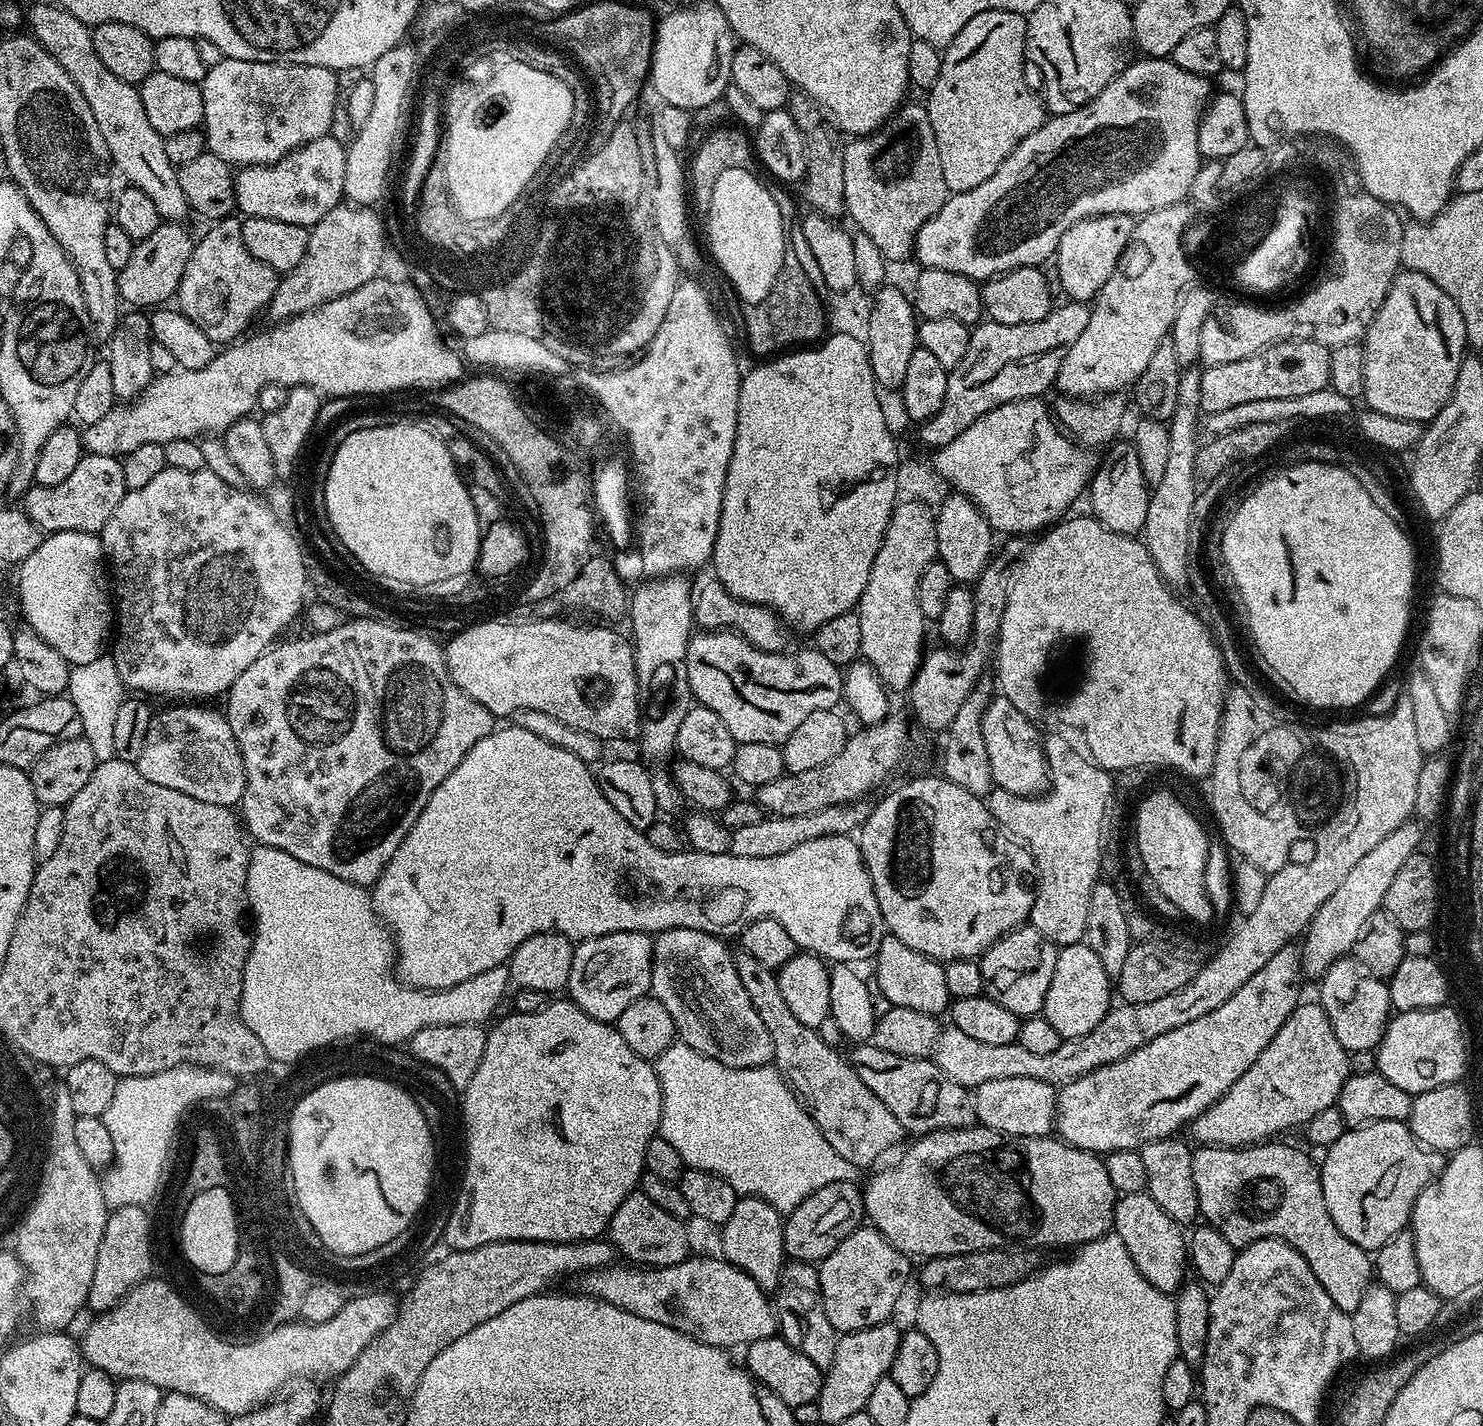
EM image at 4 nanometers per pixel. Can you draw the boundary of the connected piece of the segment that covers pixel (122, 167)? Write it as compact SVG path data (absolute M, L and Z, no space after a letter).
M52 2L52 4L36 4L32 9L28 8L26 28L34 39L54 57L58 66L62 66L62 70L66 70L66 74L70 74L70 78L74 78L74 86L78 86L78 90L82 90L82 94L86 98L86 106L90 106L90 114L94 114L94 122L98 122L98 130L102 130L102 138L106 138L108 154L115 171L117 168L128 179L125 181L131 187L144 191L153 200L161 221L183 221L185 219L183 216L189 215L190 209L182 194L182 185L178 182L177 167L170 162L170 158L166 158L164 137L158 134L158 130L154 130L154 126L150 126L150 118L146 118L146 110L142 106L139 87L130 82L122 82L122 78L117 78L111 70L106 70L102 58L98 58L98 54L94 54L94 42L89 25L74 18L74 14L61 8L59 3Z

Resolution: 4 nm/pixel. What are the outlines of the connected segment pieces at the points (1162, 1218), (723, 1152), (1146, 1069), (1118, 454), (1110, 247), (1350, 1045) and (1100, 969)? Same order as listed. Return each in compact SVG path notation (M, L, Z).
M1147 1191L1138 1194L1123 1194L1116 1201L1116 1210L1112 1219L1115 1235L1122 1238L1130 1258L1134 1258L1134 1266L1158 1290L1169 1294L1179 1292L1190 1272L1188 1259L1188 1241L1185 1229L1166 1210L1154 1202Z
M683 1042L672 1043L662 1055L656 1057L654 1067L662 1090L662 1114L660 1115L658 1135L666 1138L666 1142L670 1142L670 1146L678 1149L678 1154L682 1154L684 1165L688 1168L706 1170L710 1174L718 1174L718 1178L722 1178L726 1182L730 1182L730 1186L734 1186L737 1197L757 1196L770 1202L770 1206L774 1206L774 1210L787 1214L793 1212L806 1198L810 1198L810 1194L814 1194L814 1190L822 1190L822 1186L826 1186L830 1182L846 1180L857 1175L856 1167L848 1164L846 1158L842 1158L842 1154L838 1154L838 1150L834 1150L834 1146L830 1146L830 1142L826 1142L826 1138L822 1138L822 1130L818 1130L818 1126L812 1121L810 1114L804 1109L804 1105L796 1099L796 1093L788 1087L788 1081L776 1071L775 1067L731 1068L694 1050Z
M1289 946L1278 950L1278 954L1274 954L1274 958L1270 958L1270 962L1266 962L1266 966L1262 966L1262 970L1258 970L1258 974L1254 974L1254 978L1250 978L1250 982L1246 982L1246 986L1242 986L1234 995L1226 998L1226 1002L1222 1002L1222 1006L1218 1006L1218 1010L1210 1010L1210 1014L1202 1014L1202 1018L1194 1018L1194 1022L1186 1022L1186 1026L1178 1026L1178 1030L1166 1030L1166 1034L1158 1034L1158 1038L1154 1038L1154 1042L1126 1054L1126 1058L1122 1058L1118 1062L1110 1062L1090 1074L1082 1074L1082 1078L1063 1085L1059 1089L1056 1098L1056 1123L1054 1128L1059 1139L1073 1148L1081 1148L1087 1152L1097 1154L1107 1154L1118 1150L1130 1150L1131 1148L1139 1150L1155 1140L1167 1140L1175 1137L1179 1133L1176 1131L1183 1124L1184 1127L1191 1125L1192 1121L1197 1120L1208 1107L1224 1097L1230 1090L1230 1086L1234 1086L1234 1082L1238 1082L1238 1078L1242 1078L1242 1074L1246 1074L1246 1070L1250 1070L1250 1066L1254 1066L1258 1054L1262 1054L1262 1050L1266 1050L1266 1046L1270 1046L1270 1038L1274 1038L1274 1034L1278 1034L1280 1027L1292 1017L1296 1005L1301 1003L1300 980L1302 981L1300 948Z
M1131 442L1120 443L1113 443L1103 453L1104 458L1102 456L1098 467L1091 476L1086 499L1088 498L1092 503L1091 515L1102 526L1123 536L1136 536L1143 533L1144 530L1150 485L1142 474L1142 466L1138 466L1136 445Z
M1106 214L1091 216L1085 220L1074 222L1056 247L1054 265L1056 276L1060 279L1060 288L1067 299L1072 302L1091 302L1106 286L1106 278L1114 274L1119 266L1120 255L1123 254L1132 236L1133 217L1126 214Z
M1345 958L1332 963L1319 977L1318 984L1318 1003L1326 1010L1326 1018L1330 1018L1330 1026L1334 1026L1334 1038L1342 1042L1344 1049L1351 1054L1379 1048L1394 1012L1387 983L1369 974L1355 959Z
M1085 942L1063 945L1056 953L1054 978L1050 978L1050 990L1046 990L1046 1002L1042 1013L1050 1022L1050 1026L1054 1026L1054 1030L1058 1030L1061 1040L1082 1038L1082 1034L1090 1034L1090 1030L1094 1030L1094 1026L1098 1026L1098 1022L1102 1022L1102 1018L1106 1018L1106 1014L1113 1004L1113 977L1108 976L1101 959L1094 954L1094 950Z

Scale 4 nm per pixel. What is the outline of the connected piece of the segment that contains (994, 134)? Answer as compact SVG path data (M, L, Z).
M986 10L982 14L974 14L974 18L970 18L970 22L966 22L966 26L962 26L962 30L958 30L954 42L950 42L948 47L943 49L942 70L938 70L938 82L934 82L934 86L927 89L926 96L928 96L928 100L926 99L926 107L930 114L930 126L934 126L934 138L938 142L938 158L942 158L942 178L946 178L949 193L965 192L966 190L974 190L974 186L982 186L982 182L986 182L986 178L990 178L990 174L994 174L994 170L998 170L998 166L1002 166L1002 162L1006 162L1009 154L1026 137L1034 134L1034 130L1038 130L1038 126L1044 124L1046 119L1045 101L1041 97L1039 100L1032 93L1032 88L1028 85L1027 78L1024 77L1027 29L1028 21L1021 13L1007 12L1006 10Z

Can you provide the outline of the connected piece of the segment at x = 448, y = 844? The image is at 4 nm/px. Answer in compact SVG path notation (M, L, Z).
M519 726L497 727L490 734L486 734L486 738L478 741L466 754L466 758L458 762L458 766L454 766L451 774L436 787L434 794L430 794L430 802L426 802L422 814L418 814L418 822L410 826L406 838L402 838L402 846L394 850L394 858L390 858L380 877L371 885L370 895L374 910L384 921L384 927L391 931L392 939L396 941L394 971L397 977L407 987L429 988L432 992L458 986L458 982L466 982L478 974L486 974L486 970L507 965L514 950L518 950L518 946L526 942L526 938L543 932L560 932L573 942L593 940L615 932L655 934L675 928L702 930L724 938L727 937L727 932L743 932L745 926L753 924L755 920L771 918L786 926L786 934L794 938L797 949L810 952L825 961L841 964L852 964L857 962L856 960L871 961L886 935L882 910L874 894L872 879L867 866L864 865L859 843L851 835L814 838L774 858L742 858L732 855L731 851L722 854L702 854L695 850L663 852L655 846L650 846L647 835L641 829L630 826L630 822L626 822L626 818L622 818L622 814L618 814L618 810L614 810L614 806L606 802L606 794L602 794L589 765L574 758L570 750L562 750L562 746L554 746L546 742L546 738L538 738L538 734L530 734L530 730Z

